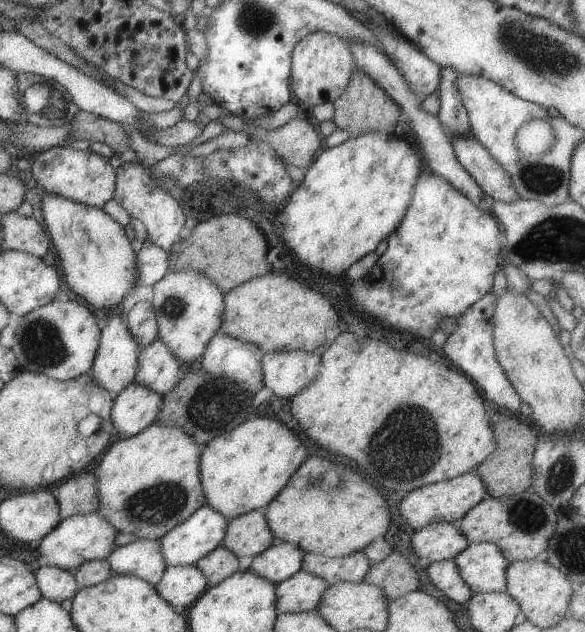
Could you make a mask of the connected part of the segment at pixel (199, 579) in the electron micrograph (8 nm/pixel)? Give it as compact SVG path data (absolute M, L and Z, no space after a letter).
M196 565L166 566L162 579L155 585L164 601L182 611L208 589L209 581Z

